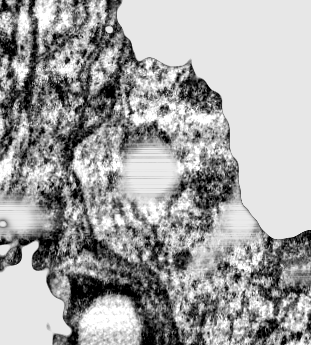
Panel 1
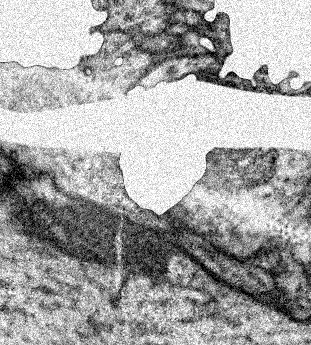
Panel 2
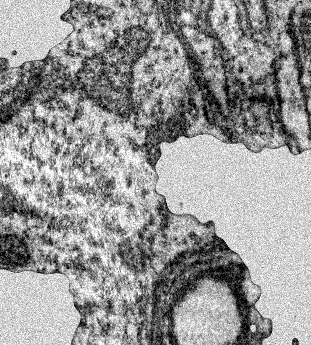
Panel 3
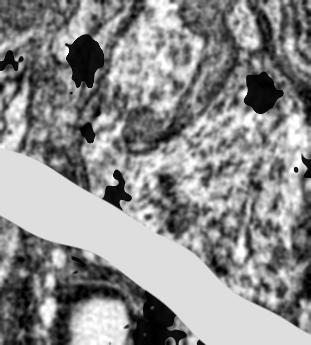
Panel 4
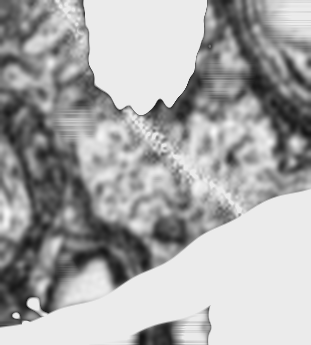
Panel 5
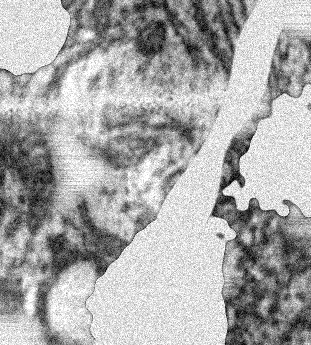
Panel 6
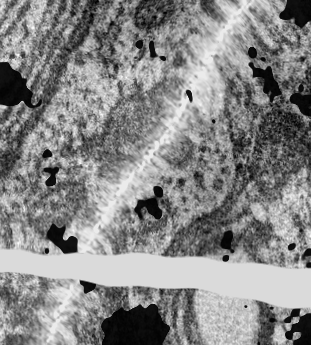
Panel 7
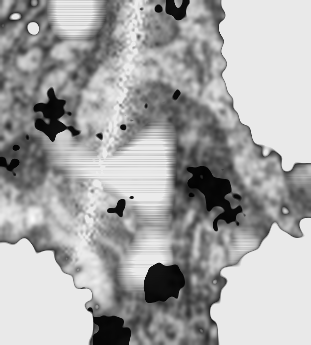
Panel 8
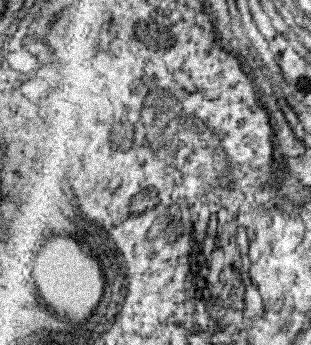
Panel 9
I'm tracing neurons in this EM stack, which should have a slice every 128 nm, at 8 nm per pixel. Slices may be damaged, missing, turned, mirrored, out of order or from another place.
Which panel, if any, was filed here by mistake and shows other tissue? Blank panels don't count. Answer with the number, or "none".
2

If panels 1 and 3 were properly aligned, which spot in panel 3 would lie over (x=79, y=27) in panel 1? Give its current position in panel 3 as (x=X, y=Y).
(x=230, y=28)

